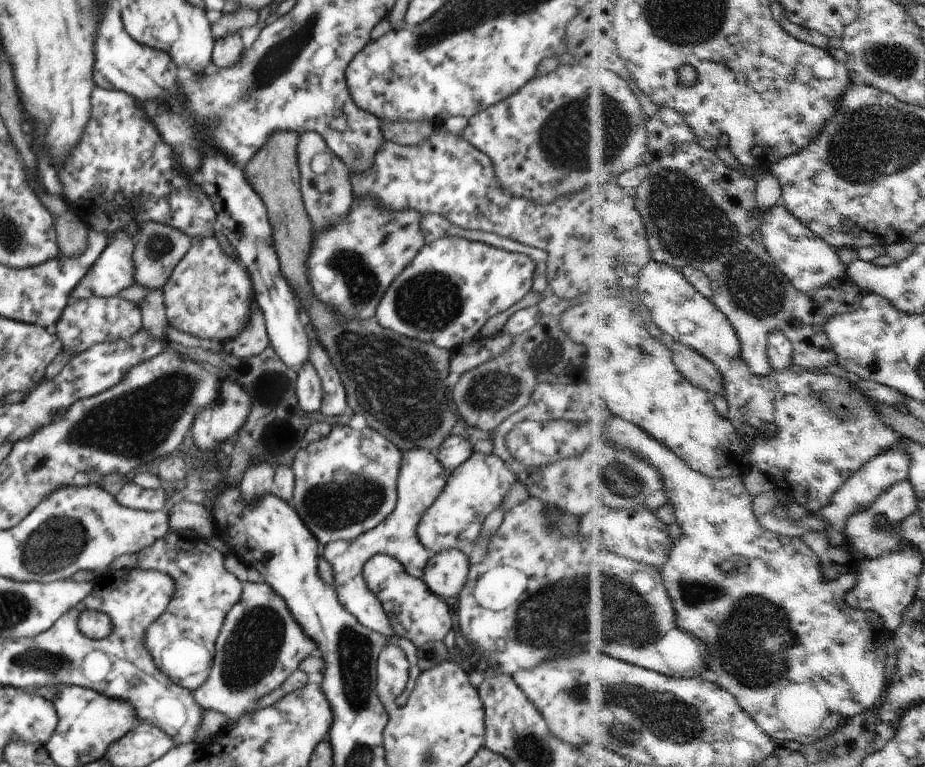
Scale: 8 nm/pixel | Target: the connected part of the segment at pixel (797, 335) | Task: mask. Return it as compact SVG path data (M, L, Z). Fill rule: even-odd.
M660 106L659 111L648 119L646 127L648 146L644 152L644 163L650 167L650 171L643 184L633 193L648 232L648 244L652 248L654 260L678 269L691 265L712 279L714 295L710 299L732 321L742 342L744 359L753 374L767 376L775 373L768 357L768 338L774 330L784 332L792 340L792 364L795 366L812 371L825 370L829 364L836 366L836 352L825 332L825 325L837 315L854 313L860 309L864 290L845 272L817 290L801 292L773 260L765 246L761 230L765 210L758 206L756 199L758 181L744 175L739 169L727 166L716 152L705 149L685 117L673 108ZM754 208L759 209L758 217L750 216Z

